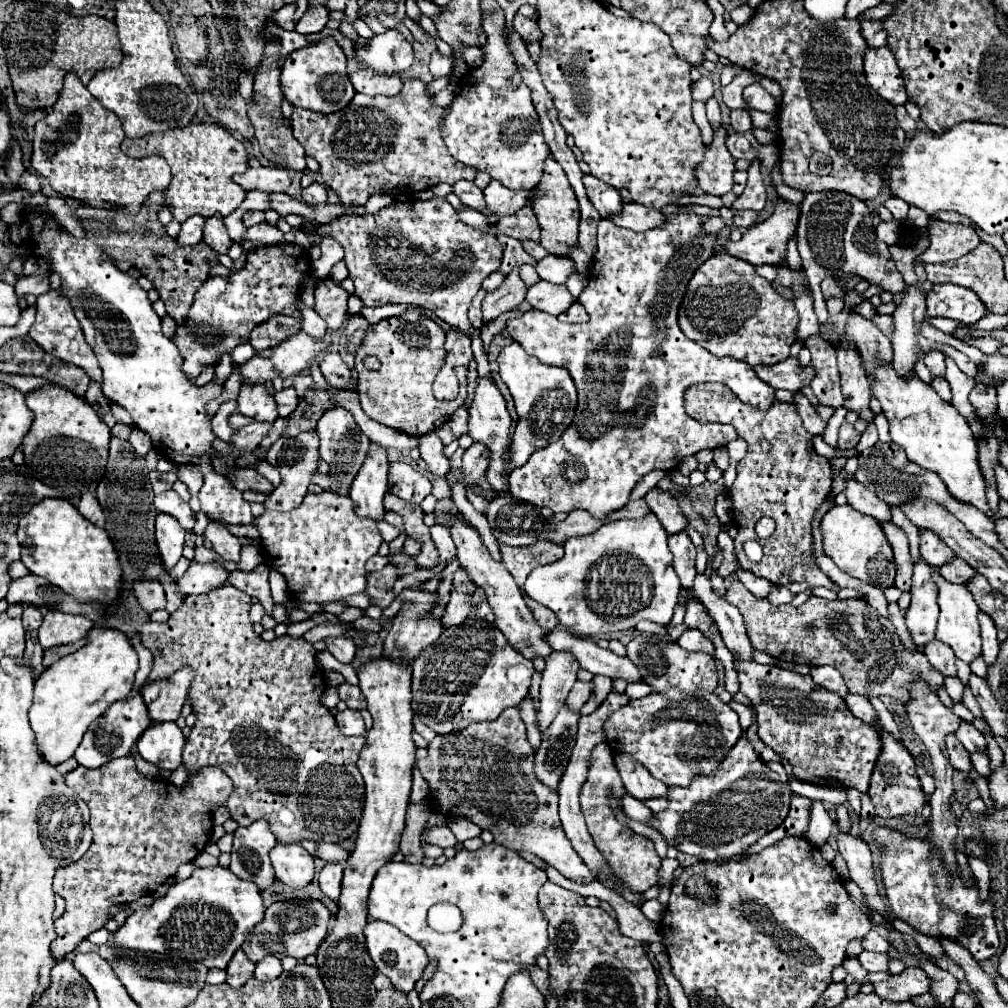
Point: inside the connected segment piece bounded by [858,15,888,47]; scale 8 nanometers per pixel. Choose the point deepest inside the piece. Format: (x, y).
(873, 33)

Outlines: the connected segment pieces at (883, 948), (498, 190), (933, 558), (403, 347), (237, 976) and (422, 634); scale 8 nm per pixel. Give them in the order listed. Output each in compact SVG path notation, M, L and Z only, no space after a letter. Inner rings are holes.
M872 929L872 931L866 935L866 939L864 939L862 947L864 947L864 949L868 949L868 951L888 953L888 949L890 949L890 943L886 941L886 937L882 937L878 931L874 931L874 929Z
M490 181L490 185L484 189L484 200L486 207L491 208L491 213L498 219L503 216L512 215L524 207L526 201L530 198L532 201L536 193L533 190L515 191L504 187L502 183Z
M920 531L922 533L922 543L920 543L920 555L934 567L942 567L944 563L948 563L948 559L952 559L952 549L948 549L948 545L944 541L938 539L938 535L934 535L932 531Z
M390 317L368 327L362 343L356 349L356 391L360 395L360 407L370 419L412 437L420 437L442 427L454 415L454 411L464 405L466 383L460 383L460 395L454 401L438 401L432 395L434 377L446 359L444 335L444 329L434 319L414 323ZM366 355L378 357L382 367L378 371L368 371L362 363Z
M238 949L234 953L234 957L232 957L232 961L228 963L226 973L228 973L228 979L226 981L232 987L238 989L238 987L242 987L254 975L254 963L246 957L246 953L242 949Z
M422 587L414 589L404 589L400 593L402 597L402 607L396 613L392 627L388 631L388 637L384 641L384 653L386 655L408 655L408 657L418 657L422 649L430 647L442 633L442 621L432 617L430 611L436 607L438 597L434 593L426 593Z

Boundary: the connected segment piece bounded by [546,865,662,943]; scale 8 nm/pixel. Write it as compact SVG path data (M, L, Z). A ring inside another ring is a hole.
M546 867L546 875L550 881L554 881L556 885L560 887L566 887L570 891L576 891L584 897L588 895L594 895L602 901L608 901L614 911L616 911L616 917L618 917L618 925L620 925L620 931L640 943L654 943L654 941L662 941L662 933L660 933L660 927L658 923L652 923L650 919L644 917L644 913L640 911L640 907L628 903L626 899L618 897L618 893L610 891L606 885L602 885L600 881L592 881L588 885L578 885L578 883L572 883L570 879L562 877L554 867Z

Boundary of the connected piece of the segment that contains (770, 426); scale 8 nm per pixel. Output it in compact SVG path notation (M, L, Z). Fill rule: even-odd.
M698 383L688 387L684 393L684 407L686 415L700 423L730 423L748 443L748 453L738 463L736 481L728 491L732 499L732 523L738 527L734 545L740 567L756 577L788 587L794 595L816 587L838 593L840 587L816 565L810 533L814 511L832 491L830 461L812 451L812 435L804 429L796 407L776 401L768 411L760 411L740 403L740 399L720 383ZM762 517L772 517L776 521L776 531L768 539L758 539L754 531L754 525ZM748 539L756 539L764 549L758 563L752 563L742 549Z

